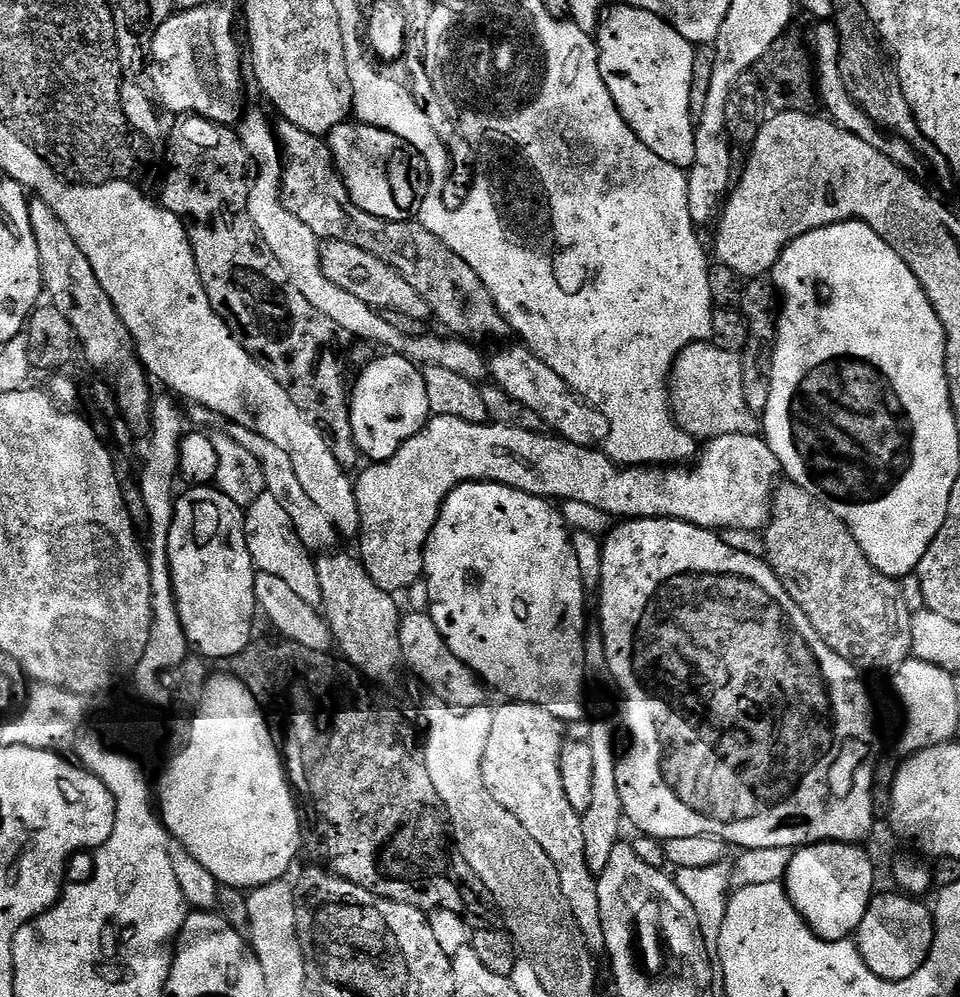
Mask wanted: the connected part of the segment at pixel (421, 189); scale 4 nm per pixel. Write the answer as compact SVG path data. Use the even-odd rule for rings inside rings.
M345 122L338 125L330 134L330 147L340 178L348 191L348 197L359 208L366 210L366 214L374 214L383 220L412 220L419 217L420 207L428 193L429 178L428 164L420 157L417 148L410 146L392 132L361 122Z

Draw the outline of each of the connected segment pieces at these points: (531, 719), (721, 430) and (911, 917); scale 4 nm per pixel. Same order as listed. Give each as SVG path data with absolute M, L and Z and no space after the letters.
M504 702L504 704L493 715L492 729L490 730L490 742L486 742L486 754L482 758L482 778L486 782L486 790L518 822L522 822L526 834L546 850L550 862L558 870L558 882L562 882L562 894L566 894L566 902L570 906L570 912L574 914L576 925L584 935L584 941L594 954L605 951L604 931L602 930L602 910L598 906L597 877L592 874L590 867L586 864L585 839L582 834L581 813L570 806L570 798L566 798L566 790L562 784L562 770L560 759L566 747L564 740L565 721L554 718L554 714L547 712L536 704L521 704L519 702Z
M711 342L691 344L678 354L672 364L670 377L670 403L672 414L678 427L686 430L697 441L707 442L714 438L722 438L722 434L757 435L762 428L761 417L750 410L750 402L746 402L746 386L744 385L744 356L739 352L722 350Z
M893 891L884 892L881 896L880 893L873 895L872 901L868 903L866 918L862 918L860 930L854 936L854 943L860 949L866 966L880 980L905 980L918 974L921 966L928 961L928 955L932 952L932 943L936 941L934 912L931 912L919 899Z

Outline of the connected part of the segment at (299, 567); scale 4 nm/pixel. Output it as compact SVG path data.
M267 494L260 496L246 509L244 529L250 558L259 571L274 574L274 578L282 578L282 582L286 582L286 586L290 586L290 590L294 590L294 594L302 598L302 602L323 605L322 586L318 586L318 570L313 553L298 538L294 522L290 522L286 510L278 506L273 496Z

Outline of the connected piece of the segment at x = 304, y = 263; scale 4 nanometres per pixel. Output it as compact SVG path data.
M249 111L238 125L238 135L242 146L248 151L252 171L248 185L248 213L266 246L270 246L274 258L282 262L294 286L302 290L302 298L306 298L306 302L310 302L314 310L326 314L326 318L330 318L330 322L334 322L341 333L349 332L350 335L357 336L360 339L357 341L367 342L369 345L381 344L384 347L381 349L405 356L420 366L443 366L453 374L462 374L462 378L467 380L483 381L486 376L486 358L476 350L475 343L463 338L449 338L447 335L402 334L402 330L398 330L391 319L385 318L377 309L366 306L366 302L354 298L354 294L346 294L342 286L334 286L334 282L326 278L320 265L321 241L312 233L310 226L298 222L298 218L294 218L294 214L286 210L280 197L280 179L284 177L284 166L277 133L268 125L268 120L262 113L251 112Z

